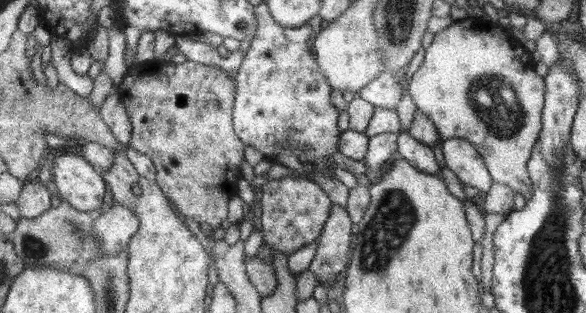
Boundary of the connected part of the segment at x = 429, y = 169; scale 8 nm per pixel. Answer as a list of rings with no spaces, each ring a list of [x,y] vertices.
[[[408,132],[399,134],[397,148],[399,157],[405,159],[412,167],[435,176],[440,173],[433,148],[414,139]]]

